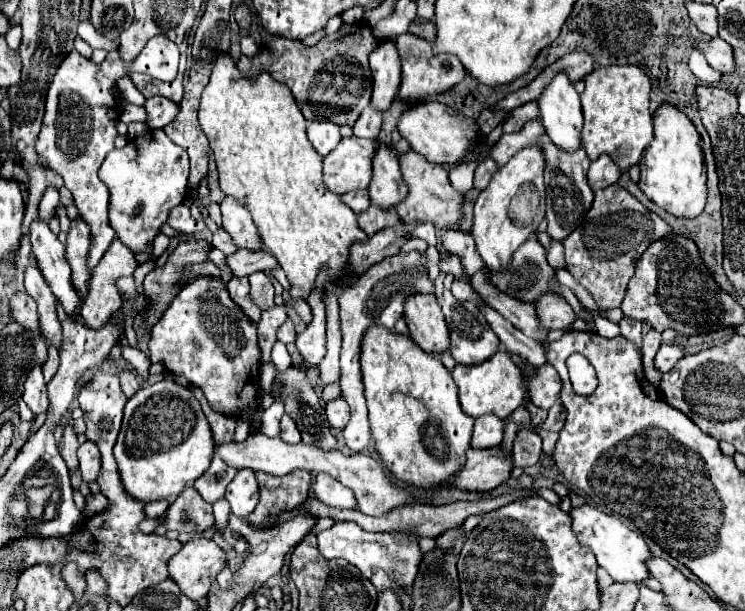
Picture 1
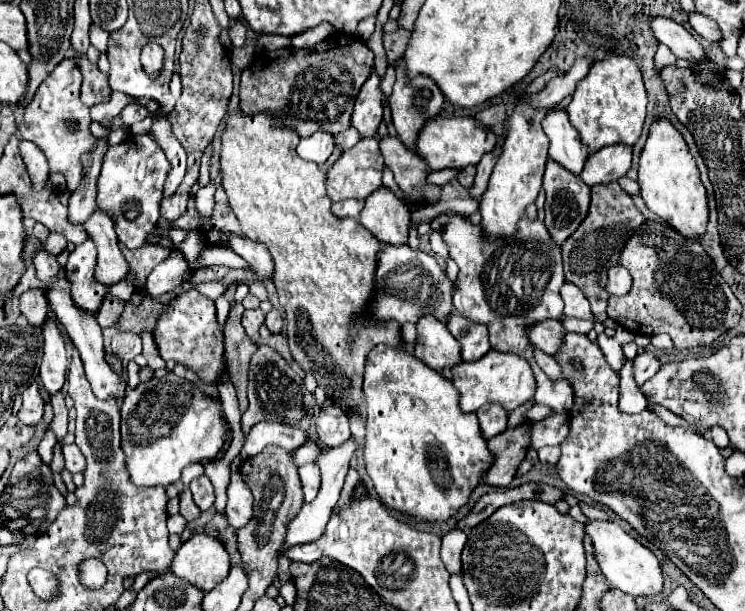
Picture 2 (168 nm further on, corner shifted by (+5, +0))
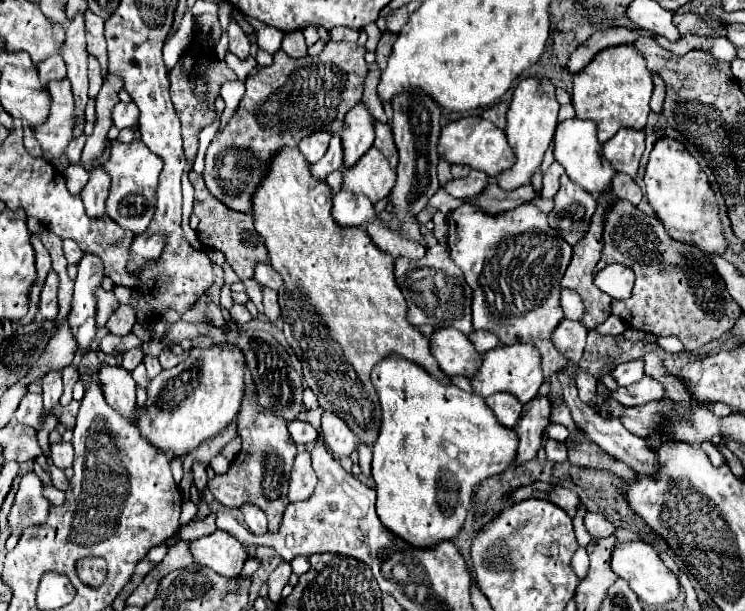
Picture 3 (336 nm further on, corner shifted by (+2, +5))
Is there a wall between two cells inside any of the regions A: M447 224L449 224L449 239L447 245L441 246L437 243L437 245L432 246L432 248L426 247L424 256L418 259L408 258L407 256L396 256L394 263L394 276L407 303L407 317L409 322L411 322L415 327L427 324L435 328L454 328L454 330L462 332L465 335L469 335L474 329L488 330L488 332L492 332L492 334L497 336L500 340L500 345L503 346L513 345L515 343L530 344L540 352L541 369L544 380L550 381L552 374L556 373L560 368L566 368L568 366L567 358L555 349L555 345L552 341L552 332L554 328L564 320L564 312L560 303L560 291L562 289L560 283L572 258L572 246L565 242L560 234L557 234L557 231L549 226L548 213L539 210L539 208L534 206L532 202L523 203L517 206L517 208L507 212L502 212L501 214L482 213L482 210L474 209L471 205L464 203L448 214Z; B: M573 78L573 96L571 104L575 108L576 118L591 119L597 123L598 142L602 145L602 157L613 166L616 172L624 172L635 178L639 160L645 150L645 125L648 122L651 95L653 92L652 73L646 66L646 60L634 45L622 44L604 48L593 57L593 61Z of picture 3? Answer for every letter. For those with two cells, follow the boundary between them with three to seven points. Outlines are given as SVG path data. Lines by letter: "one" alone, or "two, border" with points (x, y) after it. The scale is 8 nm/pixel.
A: two, border (447, 245), (451, 260), (462, 272), (471, 290), (470, 309), (473, 329)
B: two, border (643, 131), (621, 127), (602, 145)

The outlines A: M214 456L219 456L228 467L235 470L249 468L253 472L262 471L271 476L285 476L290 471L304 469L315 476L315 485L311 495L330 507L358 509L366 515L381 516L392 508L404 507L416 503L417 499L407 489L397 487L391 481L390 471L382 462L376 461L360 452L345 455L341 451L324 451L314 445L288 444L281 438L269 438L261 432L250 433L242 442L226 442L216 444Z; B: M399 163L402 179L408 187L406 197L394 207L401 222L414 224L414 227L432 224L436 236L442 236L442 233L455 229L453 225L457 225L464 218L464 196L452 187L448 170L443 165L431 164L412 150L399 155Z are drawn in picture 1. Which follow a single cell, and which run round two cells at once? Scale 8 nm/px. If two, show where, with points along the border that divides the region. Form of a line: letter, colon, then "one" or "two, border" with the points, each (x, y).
A: two, border (314, 475), (319, 471), (326, 472), (346, 485), (352, 491), (358, 507)
B: one

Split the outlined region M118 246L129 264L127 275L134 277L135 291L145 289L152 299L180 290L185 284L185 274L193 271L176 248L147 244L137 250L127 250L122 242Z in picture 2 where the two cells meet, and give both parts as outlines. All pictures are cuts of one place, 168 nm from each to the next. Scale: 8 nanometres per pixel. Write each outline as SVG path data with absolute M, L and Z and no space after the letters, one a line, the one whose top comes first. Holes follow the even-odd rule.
M118 242L122 255L125 256L126 263L129 264L128 276L134 277L135 291L145 289L148 274L157 267L162 260L168 259L173 247L161 247L160 245L150 245L140 247L137 250L127 250L122 242Z
M173 248L168 259L154 267L148 274L145 284L146 293L156 299L165 293L175 291L185 284L185 274L190 274L193 269L189 267L182 252Z

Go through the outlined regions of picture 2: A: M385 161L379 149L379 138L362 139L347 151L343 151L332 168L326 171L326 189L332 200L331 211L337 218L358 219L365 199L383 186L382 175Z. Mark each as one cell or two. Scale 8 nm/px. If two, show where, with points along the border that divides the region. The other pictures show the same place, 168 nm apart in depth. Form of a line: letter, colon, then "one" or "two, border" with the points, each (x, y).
A: two, border (364, 200), (351, 197), (333, 202)

